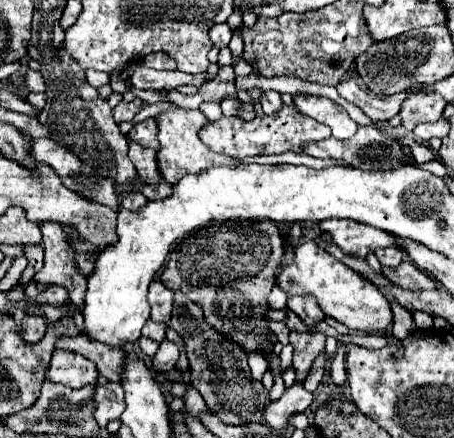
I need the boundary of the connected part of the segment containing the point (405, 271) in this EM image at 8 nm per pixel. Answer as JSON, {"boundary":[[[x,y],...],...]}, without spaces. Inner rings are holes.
{"boundary":[[[403,261],[399,267],[395,269],[387,269],[383,267],[383,273],[397,283],[403,289],[411,289],[411,291],[419,291],[419,289],[435,289],[435,281],[429,279],[427,273],[419,271],[411,261]]]}

